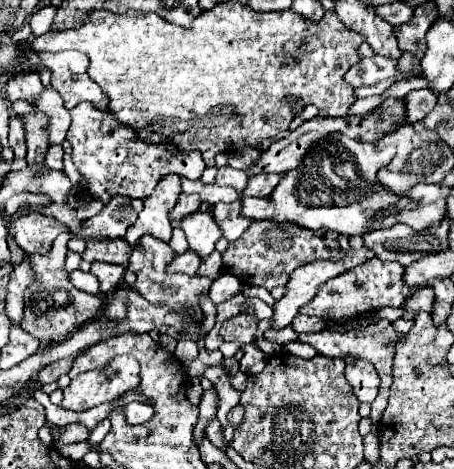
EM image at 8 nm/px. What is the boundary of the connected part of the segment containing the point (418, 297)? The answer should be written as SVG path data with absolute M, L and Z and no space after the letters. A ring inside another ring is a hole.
M427 286L427 288L421 288L421 290L415 290L415 292L407 298L407 302L403 304L403 308L405 308L403 318L405 318L405 320L413 320L415 314L417 314L417 310L423 310L423 312L431 314L433 302L435 302L433 296L435 296L435 292L433 292L429 286Z

